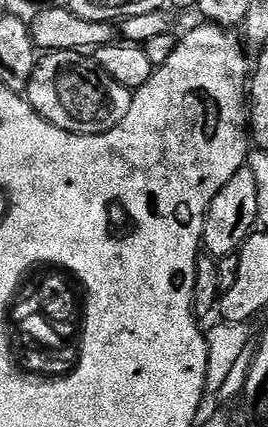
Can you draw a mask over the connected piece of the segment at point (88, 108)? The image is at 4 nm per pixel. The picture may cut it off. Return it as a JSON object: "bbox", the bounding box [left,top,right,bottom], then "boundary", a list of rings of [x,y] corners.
{"bbox":[28,51,133,135],"boundary":[[[49,51],[37,62],[28,82],[28,104],[50,125],[75,135],[101,135],[130,109],[133,92],[114,81],[96,63],[95,58],[78,51]]]}

